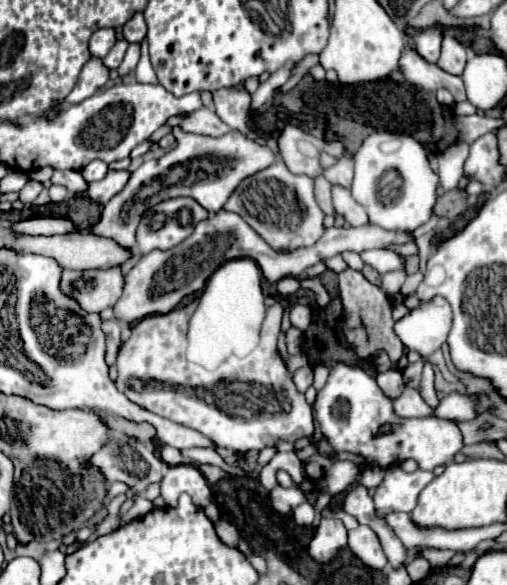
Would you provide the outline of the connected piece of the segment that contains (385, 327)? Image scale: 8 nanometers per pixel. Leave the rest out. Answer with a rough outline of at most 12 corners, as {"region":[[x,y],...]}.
{"region":[[349,267],[337,273],[341,319],[359,359],[403,343],[393,331],[387,293]]}

